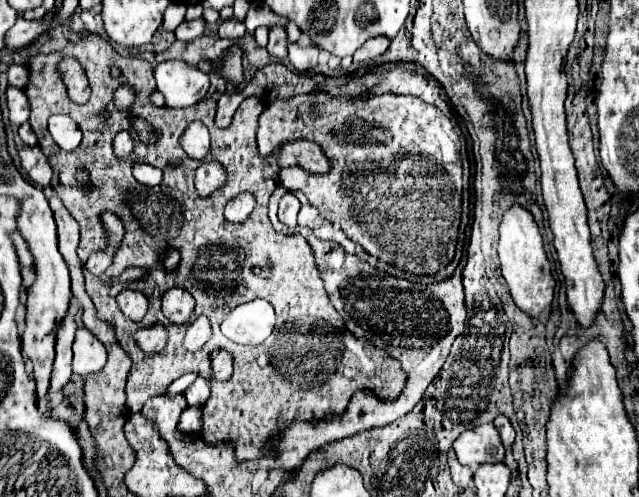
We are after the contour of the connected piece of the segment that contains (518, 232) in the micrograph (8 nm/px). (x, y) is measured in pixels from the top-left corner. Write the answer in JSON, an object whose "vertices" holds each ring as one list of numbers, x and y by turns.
{"vertices":[[511,206,505,212,505,220,501,220,499,232,501,232,501,240,499,240,501,272,509,286,513,302,517,304,519,310,523,310,531,318,549,316,553,310,555,280,551,276,551,266,543,250,541,234,533,216,523,206]]}

